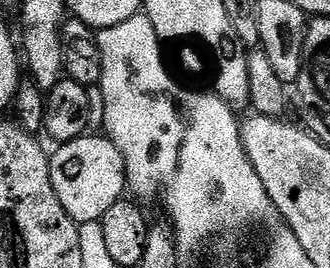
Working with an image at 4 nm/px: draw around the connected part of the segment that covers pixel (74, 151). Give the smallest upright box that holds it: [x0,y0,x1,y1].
[50,134,128,226]

